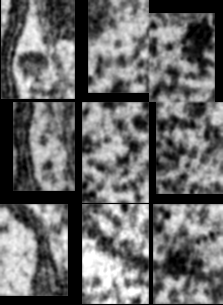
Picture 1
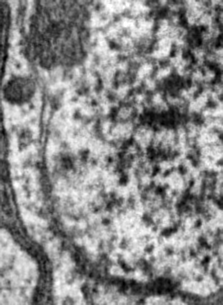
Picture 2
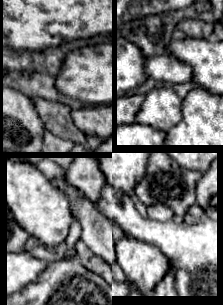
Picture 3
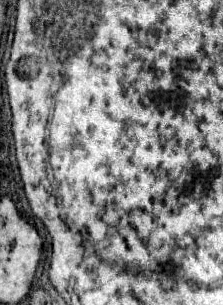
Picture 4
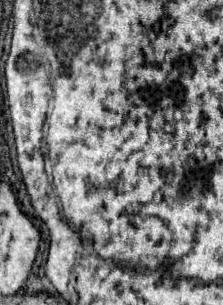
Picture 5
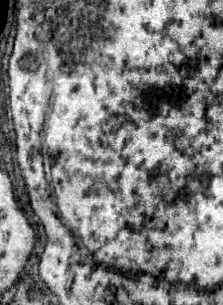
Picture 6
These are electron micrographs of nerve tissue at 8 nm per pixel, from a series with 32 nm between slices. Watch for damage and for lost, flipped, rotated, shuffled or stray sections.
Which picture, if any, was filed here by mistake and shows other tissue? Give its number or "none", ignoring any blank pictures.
3

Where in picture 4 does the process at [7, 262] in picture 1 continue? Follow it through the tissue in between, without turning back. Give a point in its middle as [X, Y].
[18, 250]

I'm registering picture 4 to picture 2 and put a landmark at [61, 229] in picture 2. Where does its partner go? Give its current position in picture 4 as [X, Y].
[66, 207]

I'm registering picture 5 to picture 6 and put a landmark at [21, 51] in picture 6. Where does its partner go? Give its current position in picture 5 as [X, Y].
[17, 52]

